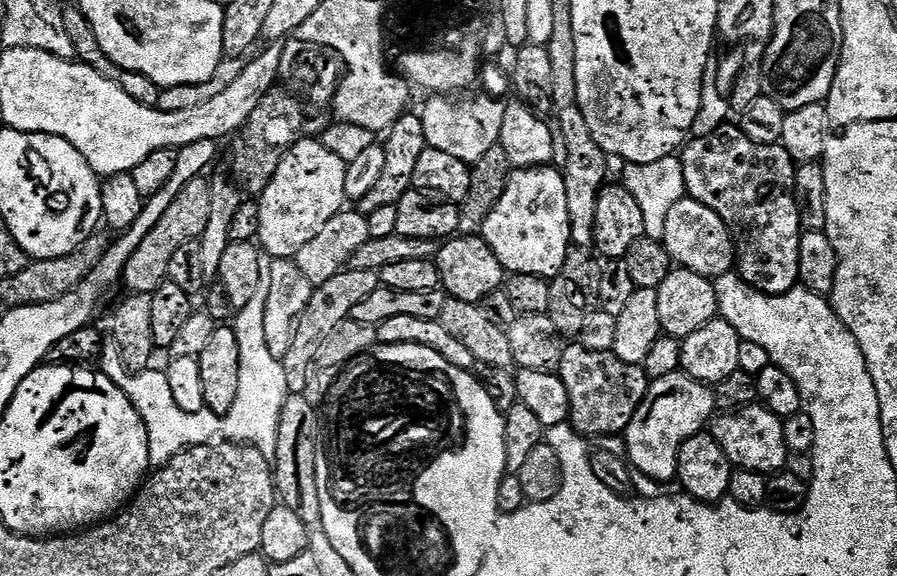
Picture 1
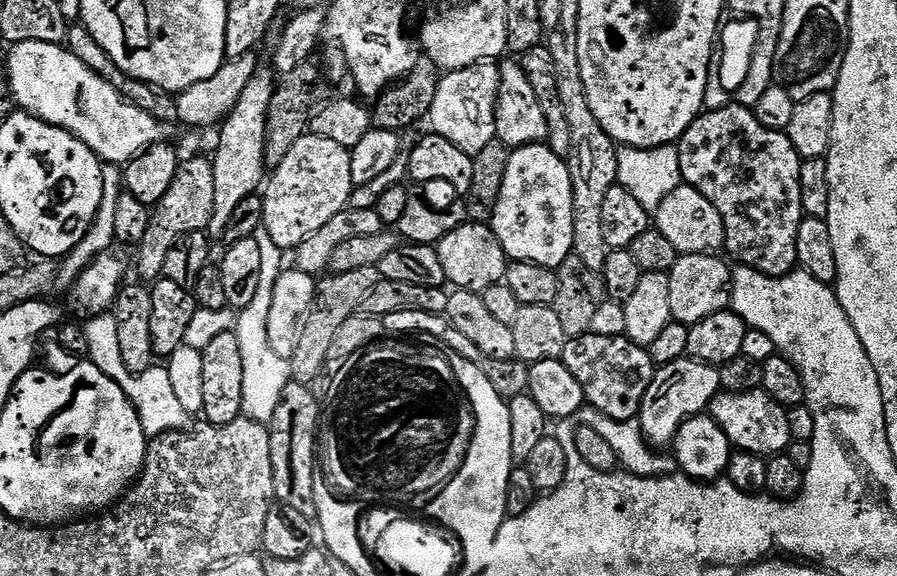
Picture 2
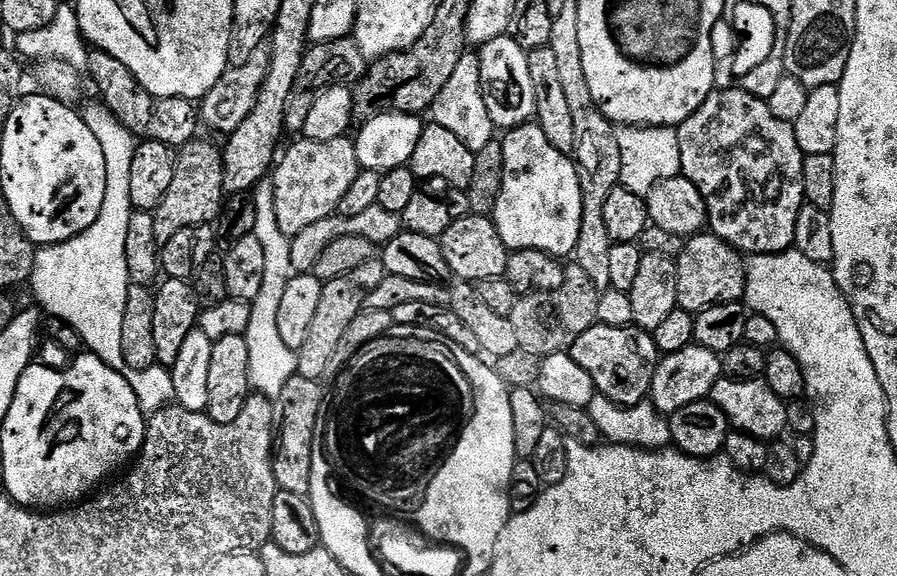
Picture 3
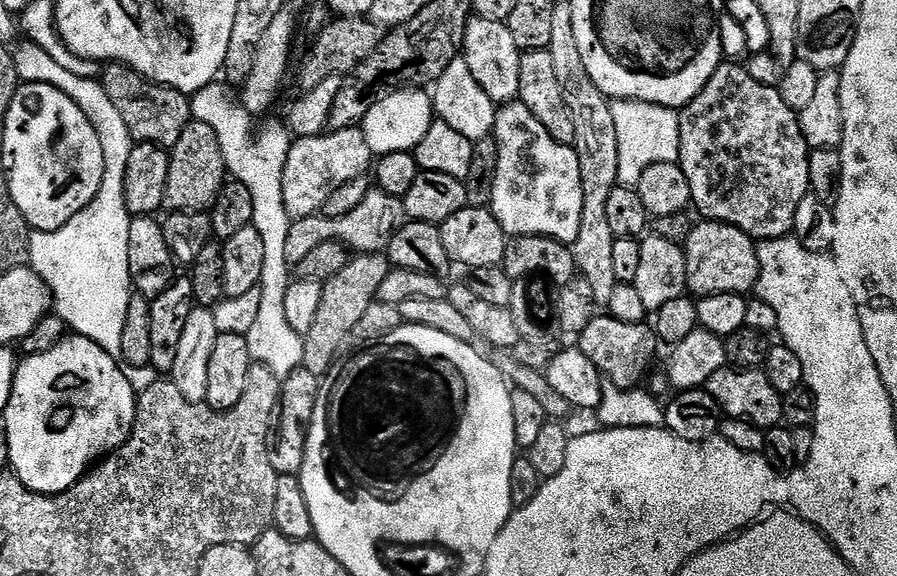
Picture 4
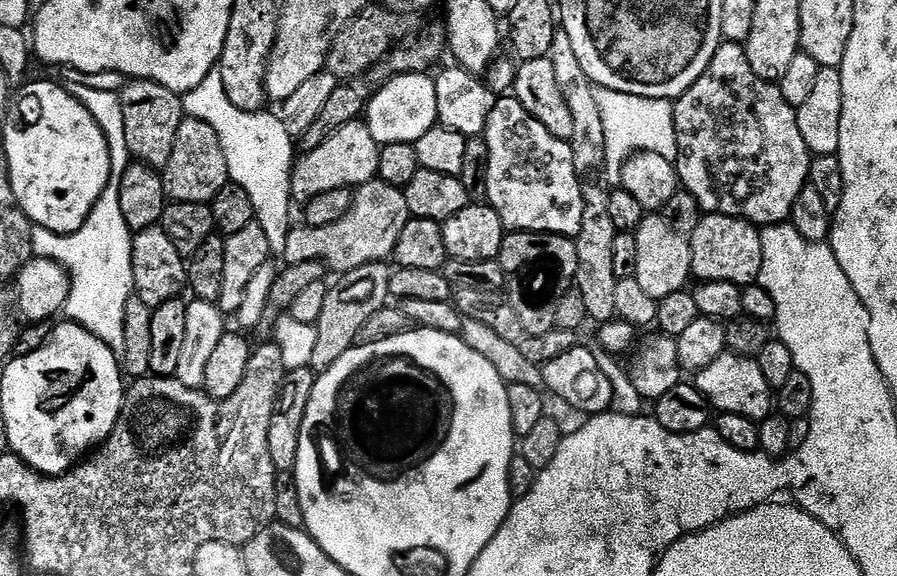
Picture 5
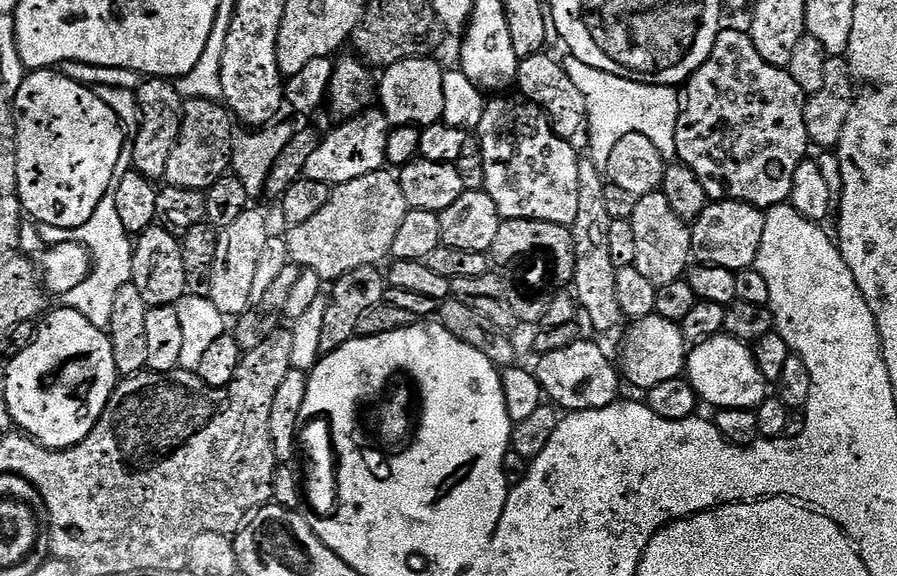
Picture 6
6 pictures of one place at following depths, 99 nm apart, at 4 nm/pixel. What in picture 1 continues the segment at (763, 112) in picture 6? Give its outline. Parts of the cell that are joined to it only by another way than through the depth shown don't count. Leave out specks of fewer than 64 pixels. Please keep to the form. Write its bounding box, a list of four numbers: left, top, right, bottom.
[682,122,802,296]

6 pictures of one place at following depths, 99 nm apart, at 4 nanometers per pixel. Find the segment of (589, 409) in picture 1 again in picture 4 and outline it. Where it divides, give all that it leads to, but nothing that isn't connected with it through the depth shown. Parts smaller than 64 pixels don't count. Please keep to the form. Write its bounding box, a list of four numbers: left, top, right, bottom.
[578,314,658,389]

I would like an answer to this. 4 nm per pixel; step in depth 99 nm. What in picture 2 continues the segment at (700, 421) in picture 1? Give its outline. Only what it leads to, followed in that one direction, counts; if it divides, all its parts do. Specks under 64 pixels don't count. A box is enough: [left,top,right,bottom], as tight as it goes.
[640,358,722,446]

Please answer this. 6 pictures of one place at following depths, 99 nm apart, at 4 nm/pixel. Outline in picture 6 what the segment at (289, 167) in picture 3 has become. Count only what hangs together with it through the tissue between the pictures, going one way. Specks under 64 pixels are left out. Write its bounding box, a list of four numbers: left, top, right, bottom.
[304,110,390,185]

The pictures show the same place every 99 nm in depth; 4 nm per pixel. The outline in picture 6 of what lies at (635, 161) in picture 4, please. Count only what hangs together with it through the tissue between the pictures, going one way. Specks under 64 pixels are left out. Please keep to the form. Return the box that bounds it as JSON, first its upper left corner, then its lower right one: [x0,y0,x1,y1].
[575,66,682,170]

